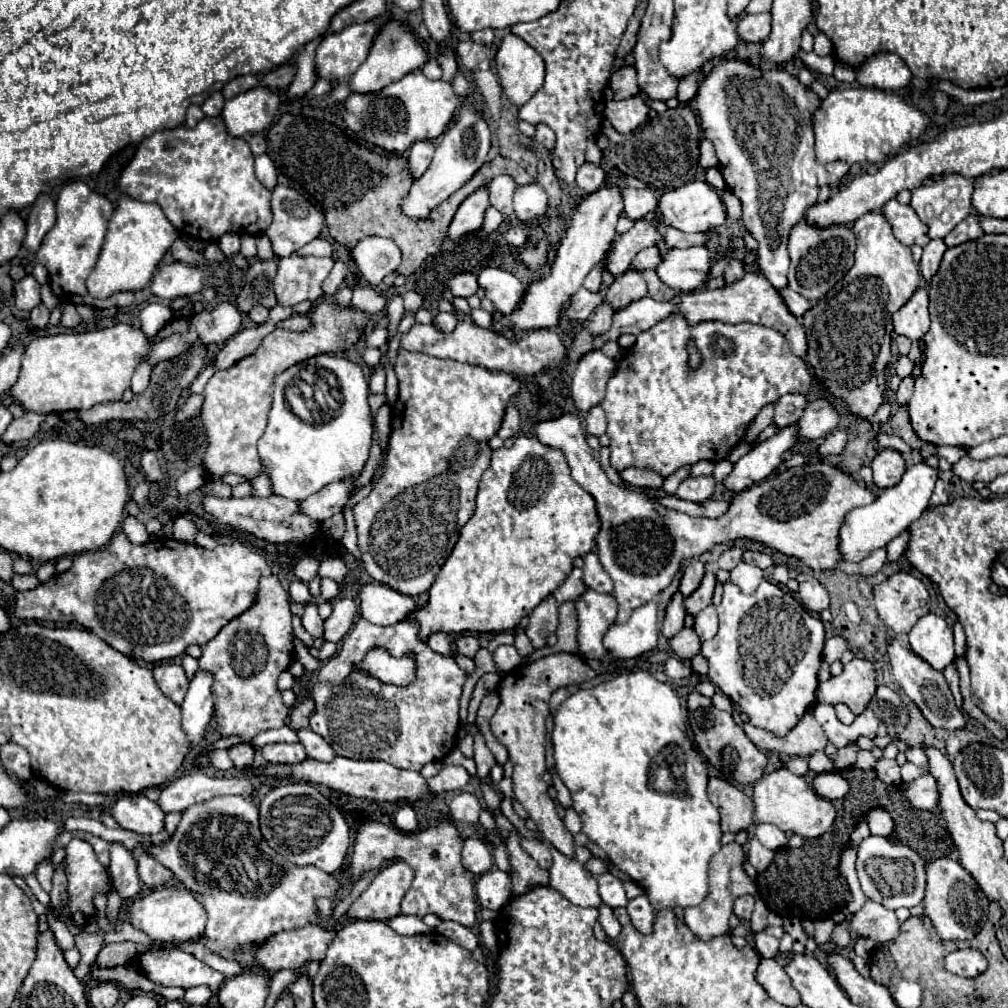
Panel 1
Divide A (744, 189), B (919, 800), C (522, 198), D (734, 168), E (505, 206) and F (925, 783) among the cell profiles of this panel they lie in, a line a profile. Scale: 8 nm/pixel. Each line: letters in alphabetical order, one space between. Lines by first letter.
A D
B F
C
E

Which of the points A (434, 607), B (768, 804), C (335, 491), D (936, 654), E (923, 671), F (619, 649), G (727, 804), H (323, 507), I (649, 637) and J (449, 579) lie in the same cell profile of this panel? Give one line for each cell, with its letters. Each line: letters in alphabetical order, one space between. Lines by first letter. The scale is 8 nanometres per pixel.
A J
B
C H
D
E
F I
G

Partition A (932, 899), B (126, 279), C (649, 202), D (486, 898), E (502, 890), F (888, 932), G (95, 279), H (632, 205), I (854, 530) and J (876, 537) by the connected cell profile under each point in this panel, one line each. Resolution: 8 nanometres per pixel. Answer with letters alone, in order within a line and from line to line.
A
B G
C H
D E
F
I J

